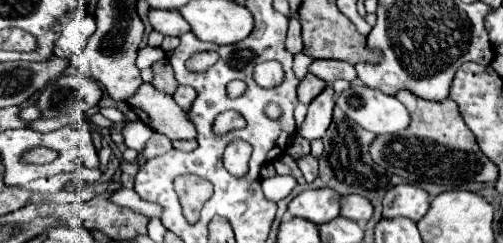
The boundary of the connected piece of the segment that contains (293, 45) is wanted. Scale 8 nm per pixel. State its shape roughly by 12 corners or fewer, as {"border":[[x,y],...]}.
{"border":[[288,16],[285,46],[291,54],[303,50],[301,24]]}

